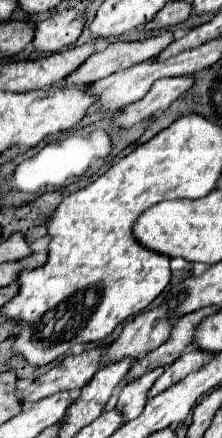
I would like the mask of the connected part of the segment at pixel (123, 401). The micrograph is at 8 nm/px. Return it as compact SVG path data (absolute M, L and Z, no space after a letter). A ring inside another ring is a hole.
M156 368L148 374L144 374L142 378L126 384L122 390L120 390L120 398L118 398L118 404L116 404L116 410L122 414L124 422L130 422L134 418L138 418L138 414L142 412L142 408L146 406L146 392L150 388L150 384L162 374L164 370Z

